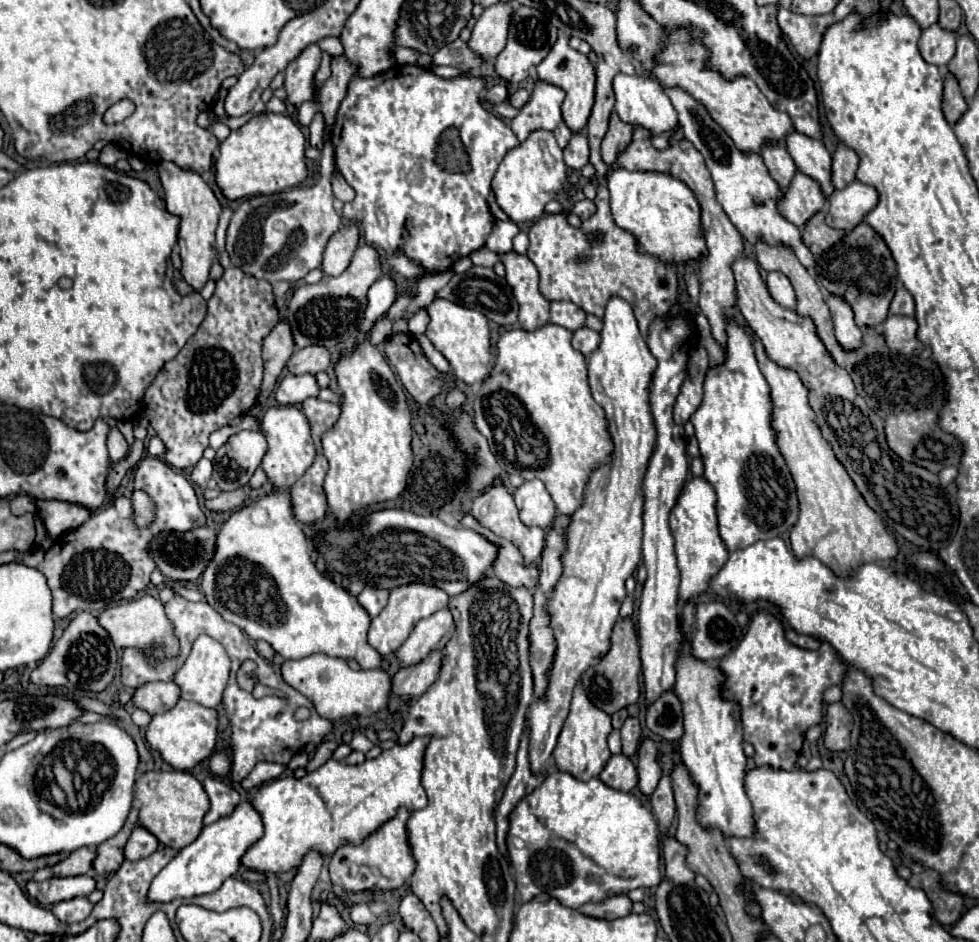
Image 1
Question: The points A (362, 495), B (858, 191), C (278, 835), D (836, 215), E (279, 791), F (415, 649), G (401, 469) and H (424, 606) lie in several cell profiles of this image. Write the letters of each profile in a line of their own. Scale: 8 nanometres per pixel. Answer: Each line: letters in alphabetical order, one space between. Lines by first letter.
A G
B D
C E
F
H

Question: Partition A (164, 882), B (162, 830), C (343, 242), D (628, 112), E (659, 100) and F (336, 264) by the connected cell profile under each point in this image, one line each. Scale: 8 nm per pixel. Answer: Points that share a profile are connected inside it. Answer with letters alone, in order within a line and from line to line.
A
B
C F
D E

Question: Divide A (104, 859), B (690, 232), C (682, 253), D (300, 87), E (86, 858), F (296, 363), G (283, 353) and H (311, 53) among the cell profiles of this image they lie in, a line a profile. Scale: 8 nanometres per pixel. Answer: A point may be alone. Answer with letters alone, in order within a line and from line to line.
A
B C
D H
E
F
G

